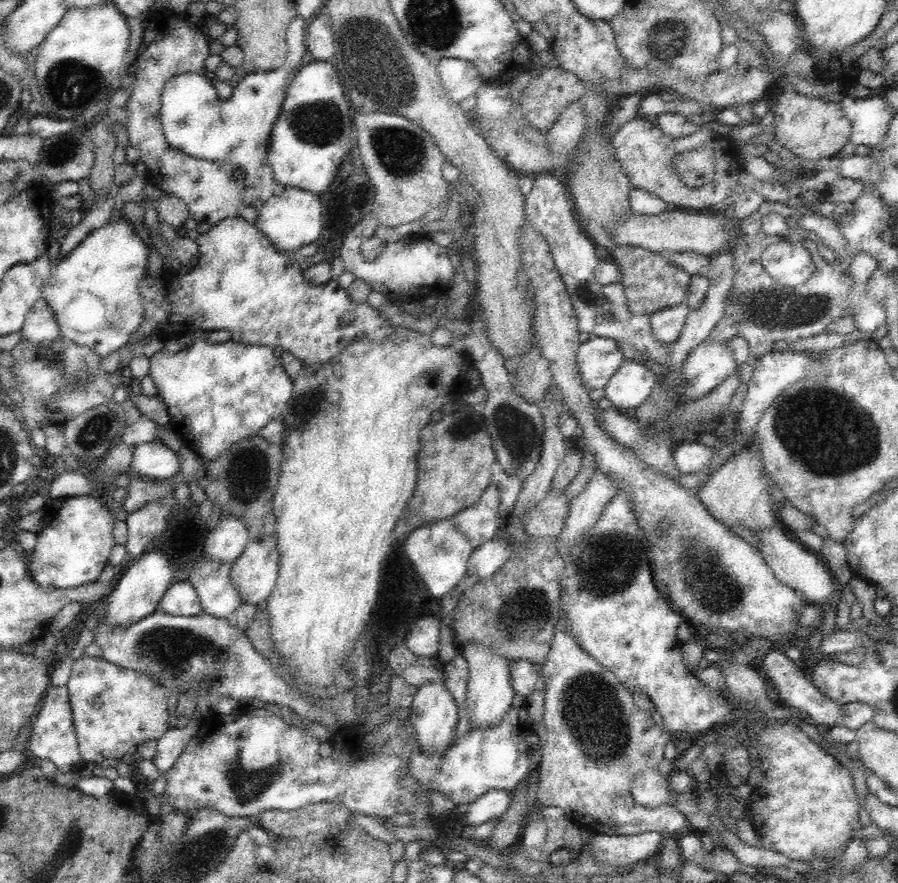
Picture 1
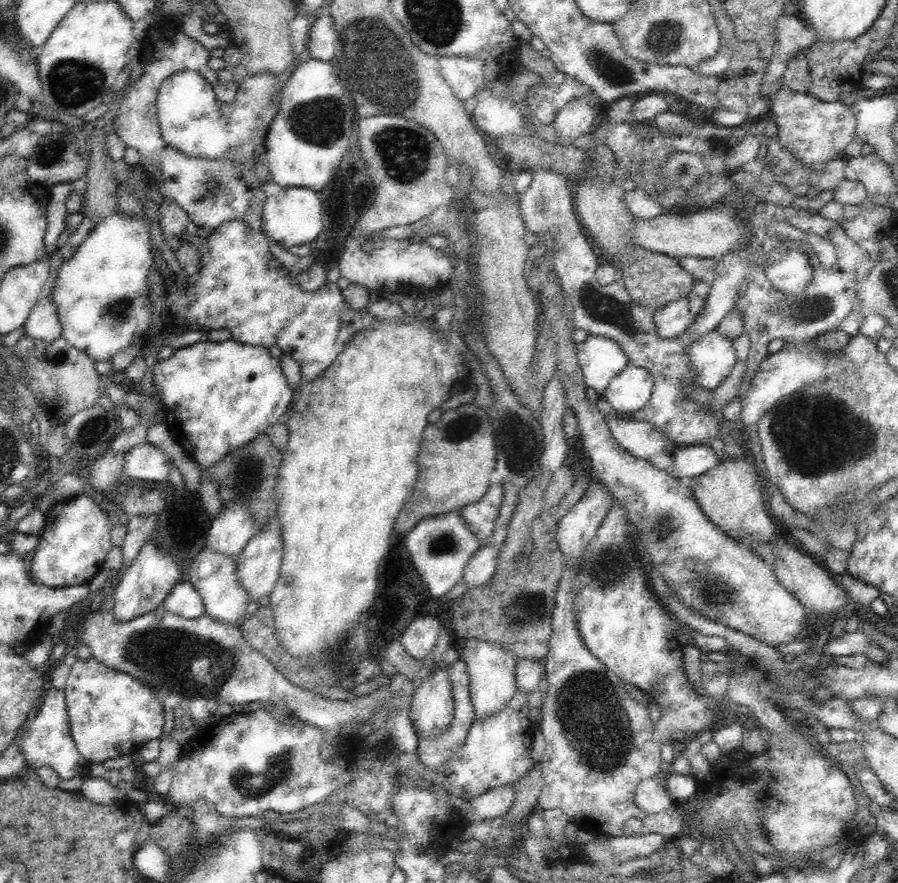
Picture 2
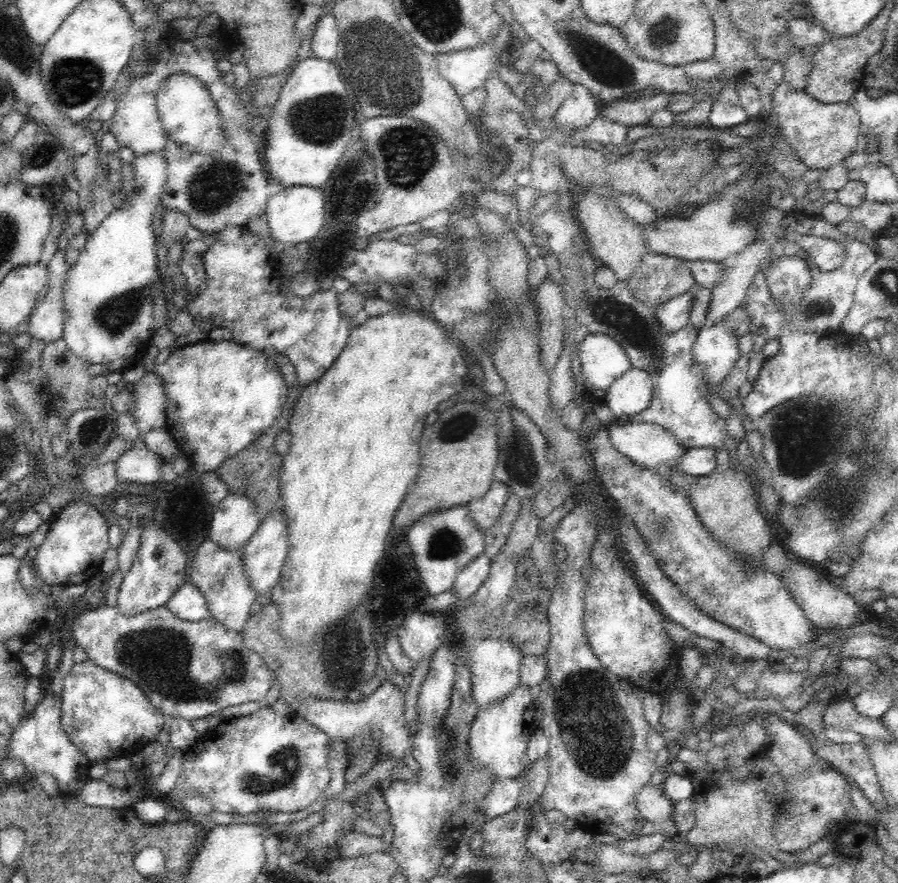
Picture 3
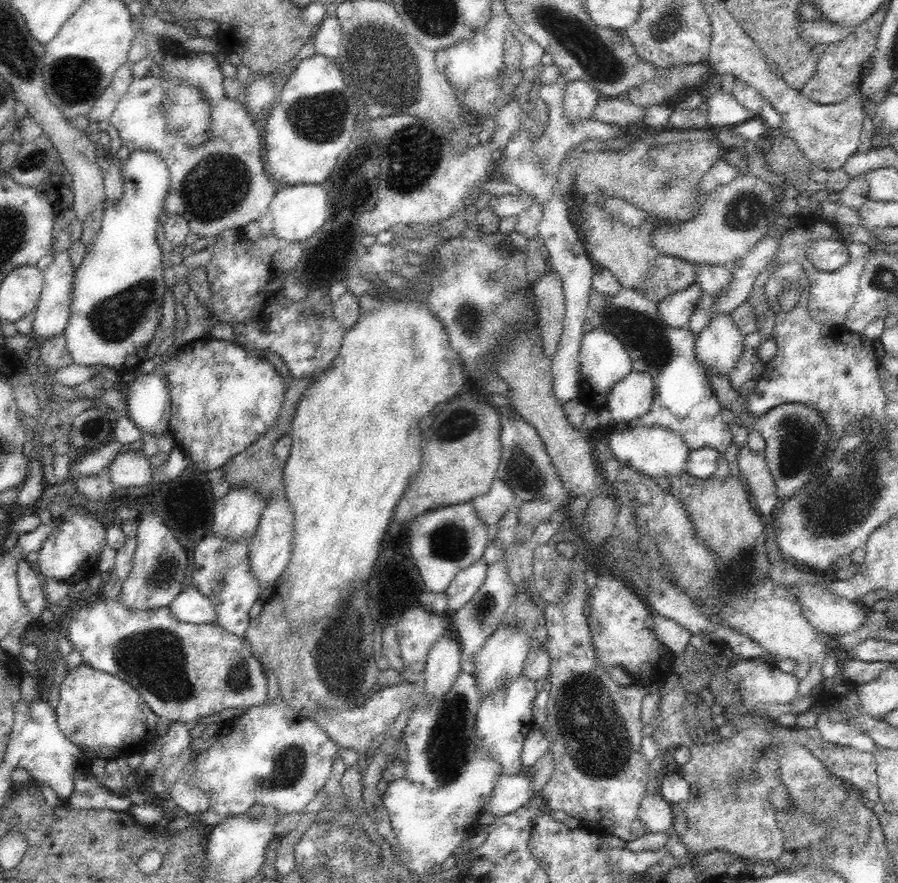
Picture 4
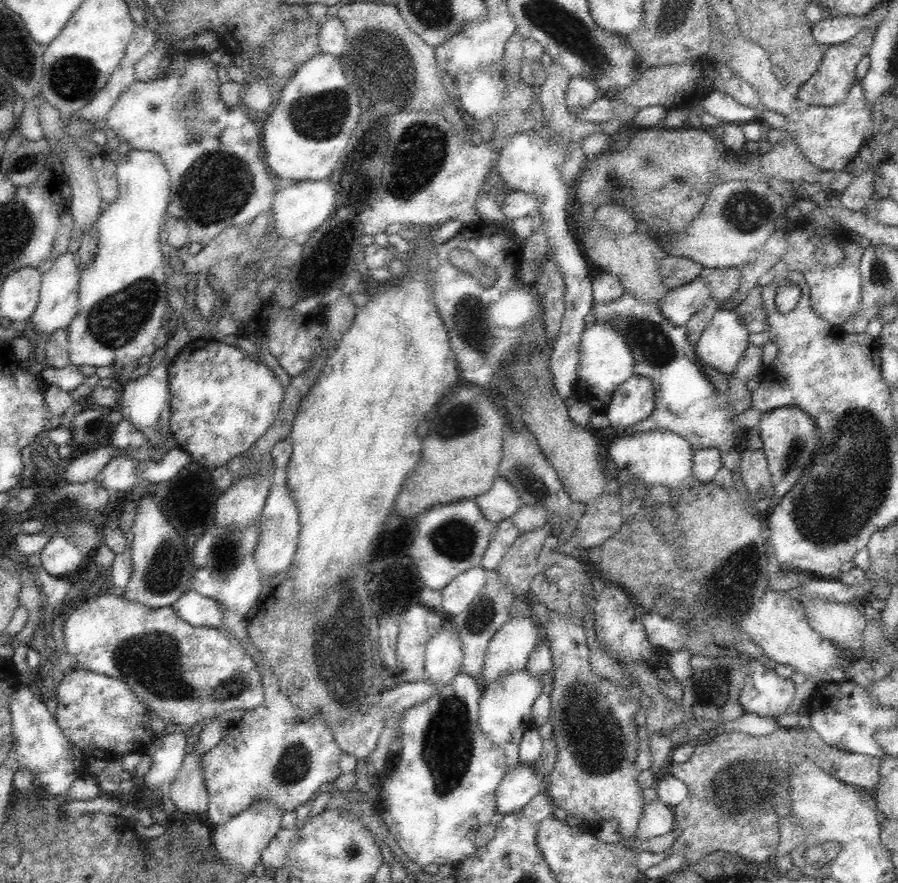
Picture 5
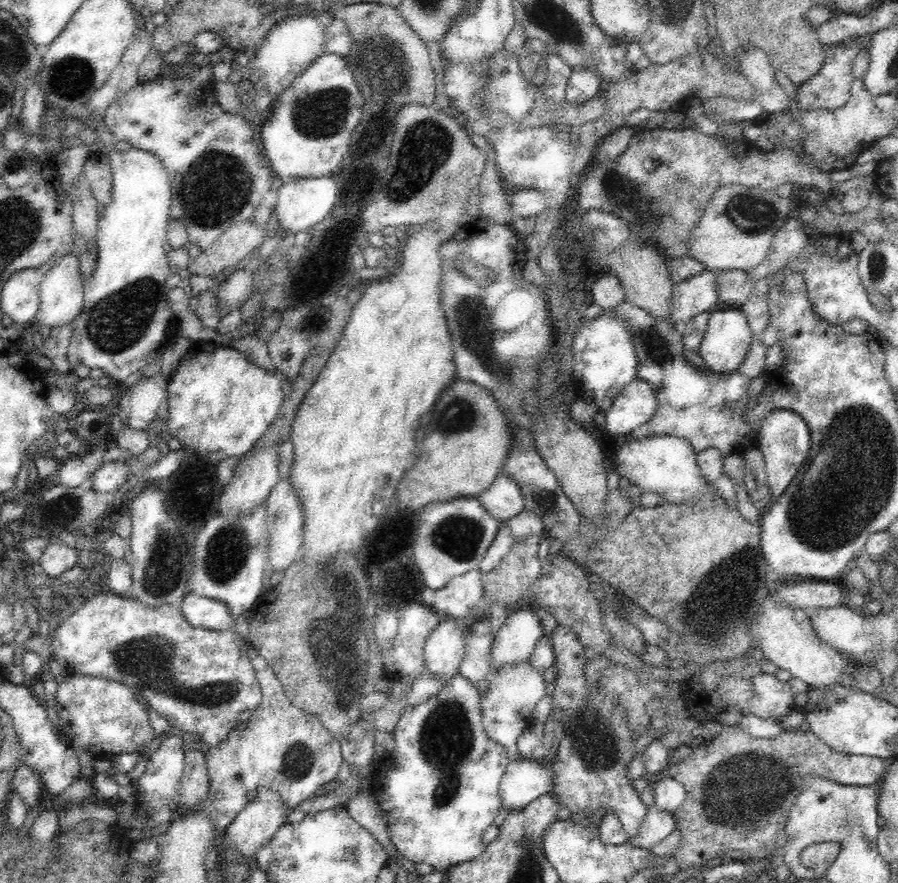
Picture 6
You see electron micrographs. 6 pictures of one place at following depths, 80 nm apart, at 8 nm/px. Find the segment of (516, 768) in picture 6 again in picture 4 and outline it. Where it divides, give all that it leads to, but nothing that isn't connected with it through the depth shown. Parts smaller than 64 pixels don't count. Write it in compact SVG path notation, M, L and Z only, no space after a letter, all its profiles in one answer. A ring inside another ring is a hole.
M502 773L494 786L488 812L495 817L508 814L525 805L532 797L534 793L528 773Z

